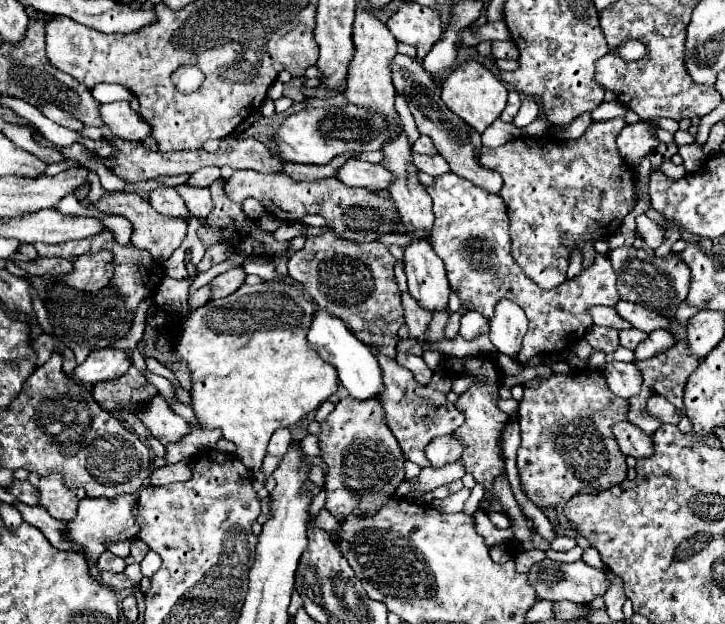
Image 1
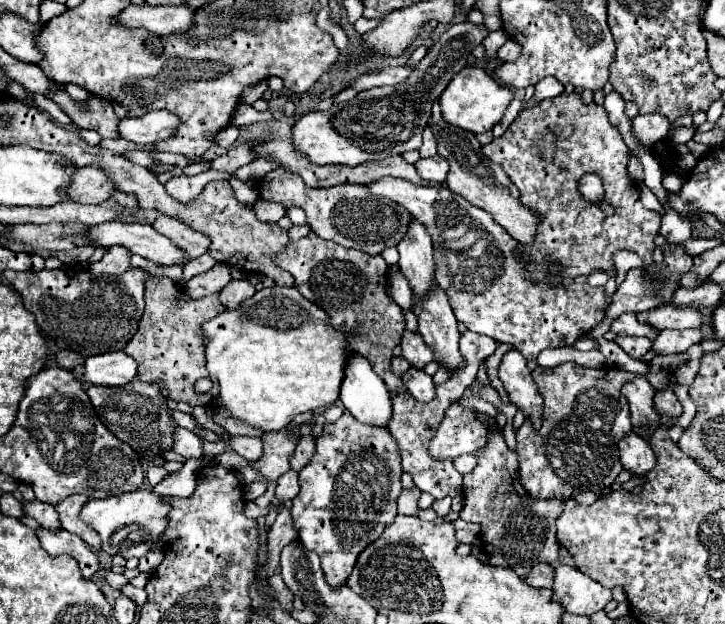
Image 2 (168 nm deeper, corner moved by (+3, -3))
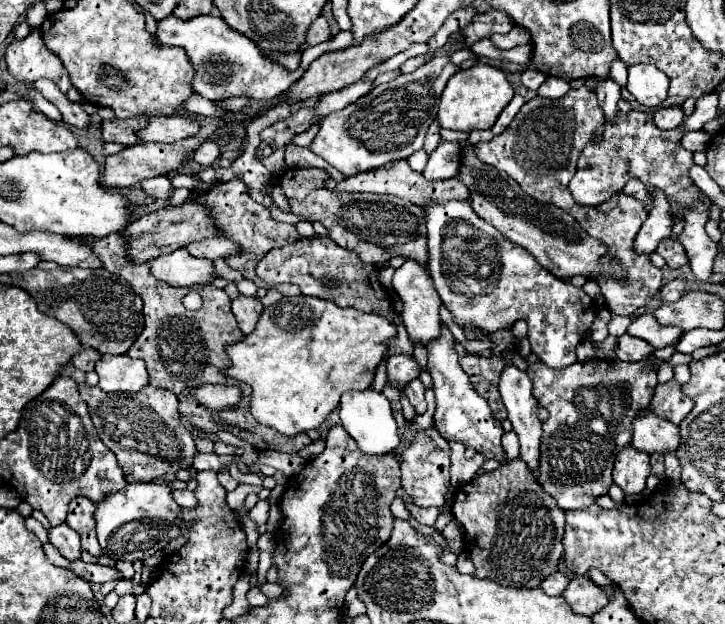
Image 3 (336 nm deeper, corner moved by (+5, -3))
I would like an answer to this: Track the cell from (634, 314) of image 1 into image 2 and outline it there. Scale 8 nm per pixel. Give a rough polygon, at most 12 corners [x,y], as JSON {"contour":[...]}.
{"contour":[[658,306],[638,320],[658,328],[700,328],[702,314],[692,306]]}

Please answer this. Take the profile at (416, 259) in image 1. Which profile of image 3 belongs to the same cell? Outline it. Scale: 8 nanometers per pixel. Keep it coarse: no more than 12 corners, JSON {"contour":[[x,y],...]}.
{"contour":[[454,336],[428,342],[434,426],[502,460],[500,420],[460,370]]}

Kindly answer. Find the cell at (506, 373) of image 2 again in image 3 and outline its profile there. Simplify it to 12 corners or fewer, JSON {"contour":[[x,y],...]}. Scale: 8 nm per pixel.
{"contour":[[508,364],[500,394],[520,458],[534,472],[542,422],[532,380]]}

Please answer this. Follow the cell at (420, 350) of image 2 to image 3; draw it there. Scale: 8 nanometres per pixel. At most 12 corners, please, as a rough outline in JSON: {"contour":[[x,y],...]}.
{"contour":[[414,356],[388,358],[388,380],[406,386],[422,368]]}

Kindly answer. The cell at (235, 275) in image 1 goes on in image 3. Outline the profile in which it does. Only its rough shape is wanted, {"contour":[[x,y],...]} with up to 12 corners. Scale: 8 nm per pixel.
{"contour":[[240,294],[232,300],[232,314],[244,334],[254,330],[262,304]]}

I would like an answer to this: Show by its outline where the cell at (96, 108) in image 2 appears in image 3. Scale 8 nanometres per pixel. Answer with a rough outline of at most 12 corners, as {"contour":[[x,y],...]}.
{"contour":[[148,118],[102,120],[100,138],[122,146],[138,144],[136,130]]}

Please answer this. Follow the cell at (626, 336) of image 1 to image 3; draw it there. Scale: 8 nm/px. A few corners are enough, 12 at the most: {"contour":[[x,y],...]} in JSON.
{"contour":[[630,334],[616,342],[616,354],[624,362],[644,360],[654,348]]}

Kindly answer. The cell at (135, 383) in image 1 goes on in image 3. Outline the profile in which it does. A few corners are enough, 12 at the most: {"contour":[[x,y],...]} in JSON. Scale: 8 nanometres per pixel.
{"contour":[[80,384],[100,440],[128,482],[192,464],[178,400],[150,384]]}

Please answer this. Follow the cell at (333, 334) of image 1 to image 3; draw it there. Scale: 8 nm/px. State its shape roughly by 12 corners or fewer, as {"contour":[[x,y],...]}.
{"contour":[[346,392],[340,420],[364,454],[398,444],[388,398]]}

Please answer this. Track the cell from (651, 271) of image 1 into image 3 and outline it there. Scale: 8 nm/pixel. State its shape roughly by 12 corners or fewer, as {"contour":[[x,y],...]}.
{"contour":[[676,238],[656,248],[672,269],[688,264],[686,250]]}

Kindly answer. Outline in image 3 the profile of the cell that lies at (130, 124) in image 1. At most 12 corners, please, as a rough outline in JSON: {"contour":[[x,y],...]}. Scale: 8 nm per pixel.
{"contour":[[154,116],[138,130],[142,142],[172,144],[198,134],[186,116]]}

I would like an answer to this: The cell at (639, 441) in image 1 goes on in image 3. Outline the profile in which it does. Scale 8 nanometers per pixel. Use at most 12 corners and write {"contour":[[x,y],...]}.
{"contour":[[634,446],[616,454],[614,484],[640,494],[650,456]]}

